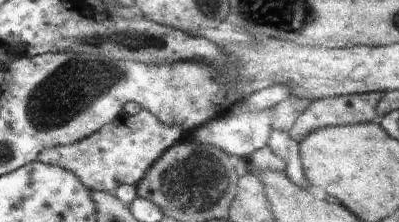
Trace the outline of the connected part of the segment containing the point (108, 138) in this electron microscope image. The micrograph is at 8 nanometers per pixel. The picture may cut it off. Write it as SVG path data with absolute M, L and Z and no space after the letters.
M141 110L134 116L121 113L87 138L42 150L40 155L37 155L36 162L71 171L91 192L113 193L121 185L136 186L141 182L149 167L152 167L165 151L183 140L186 134L180 126L167 126L146 110Z

